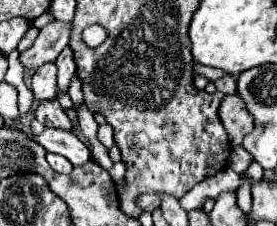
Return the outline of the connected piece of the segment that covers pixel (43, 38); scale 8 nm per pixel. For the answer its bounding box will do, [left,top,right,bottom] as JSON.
[20,21,72,69]

